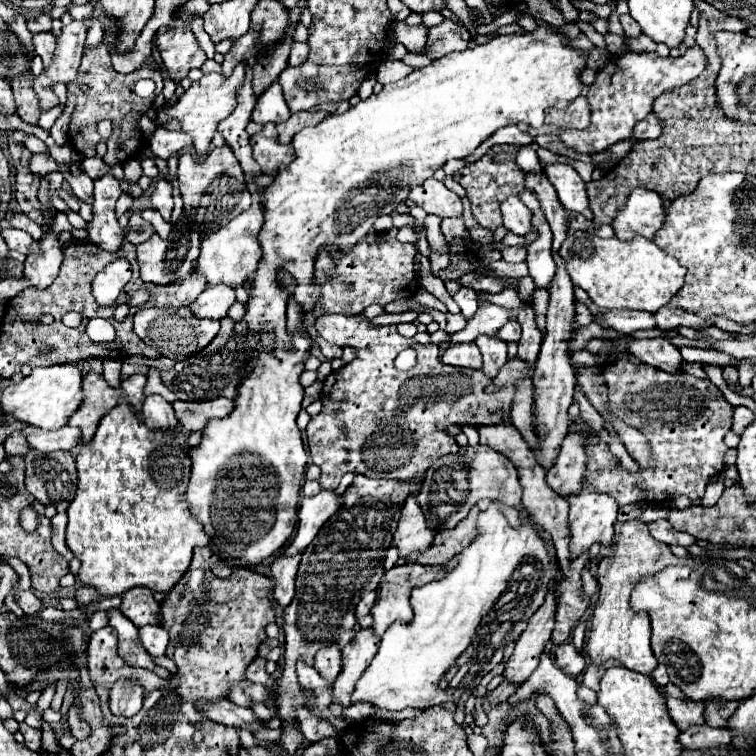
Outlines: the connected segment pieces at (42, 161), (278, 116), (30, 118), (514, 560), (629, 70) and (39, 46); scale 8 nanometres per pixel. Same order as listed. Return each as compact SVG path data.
M33 155L31 171L35 171L35 175L39 175L39 177L45 177L47 171L57 171L57 163L49 155Z
M275 81L271 87L265 89L265 95L261 95L261 99L257 99L257 105L253 109L251 121L265 125L265 123L283 123L289 119L289 107L283 99L283 91L281 85Z
M31 73L23 75L21 79L15 79L13 95L15 95L15 103L17 103L17 115L25 123L37 125L41 113L37 107L37 95L33 91L33 75Z
M495 501L495 503L491 503L491 507L489 507L487 511L479 513L479 527L477 527L477 529L479 529L479 537L477 537L467 549L463 549L463 551L459 553L459 563L457 563L457 567L455 567L451 573L447 573L445 579L427 583L427 585L423 585L423 587L415 587L415 589L411 591L411 607L413 607L413 611L415 611L413 619L411 619L407 625L403 625L401 621L389 625L389 629L385 631L385 635L383 635L383 639L381 639L381 647L379 647L377 657L371 661L371 665L363 671L363 675L361 675L359 681L355 683L355 689L353 689L353 695L351 695L351 705L355 705L355 703L371 703L373 707L381 707L381 709L387 709L387 711L403 711L403 709L407 709L407 707L425 711L425 709L429 709L429 707L435 707L435 705L441 705L441 703L447 703L447 701L457 703L463 693L475 689L475 687L481 683L481 679L483 679L497 663L501 663L505 645L511 643L511 641L515 641L515 639L525 631L527 621L529 621L531 615L539 609L539 605L541 605L543 599L545 599L545 593L549 591L549 587L551 587L551 583L553 583L555 569L551 567L551 561L549 561L545 543L541 541L541 537L537 535L537 531L529 525L531 519L521 519L519 529L511 529L509 523L507 523L507 519L505 519L505 515L499 511L499 505L501 505L501 503Z
M699 45L689 47L683 57L659 57L657 53L625 53L619 59L607 63L603 71L597 73L595 83L591 85L587 99L591 101L590 125L583 131L563 131L561 139L567 147L577 153L601 153L617 141L631 139L633 127L637 121L645 119L653 111L653 101L671 89L677 89L691 79L695 79L707 65L707 59Z
M39 33L39 35L33 35L33 45L35 45L35 53L39 57L43 57L44 69L47 69L47 65L51 63L53 59L53 53L55 53L55 35L53 33Z

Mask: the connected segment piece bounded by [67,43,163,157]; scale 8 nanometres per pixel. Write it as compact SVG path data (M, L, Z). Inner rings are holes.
M101 43L99 47L87 51L83 55L83 61L81 61L81 67L79 67L79 77L73 83L73 87L69 87L71 91L77 93L77 105L75 105L75 113L73 113L71 125L69 125L69 137L67 139L85 157L95 157L97 155L95 145L101 139L101 137L97 137L97 123L99 121L107 119L107 121L111 121L117 127L121 123L121 117L127 115L129 111L145 113L147 107L141 101L137 101L137 95L133 91L133 87L135 87L135 83L139 79L153 79L155 85L157 85L155 91L161 91L163 89L161 73L153 65L147 65L143 69L137 69L137 71L133 71L129 75L121 75L111 65L111 53L113 53L113 45L111 43ZM83 83L89 85L89 91L79 91L79 87Z

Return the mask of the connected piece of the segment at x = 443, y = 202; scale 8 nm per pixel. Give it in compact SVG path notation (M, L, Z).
M427 179L421 187L415 187L409 195L421 209L427 213L443 217L461 217L463 215L463 203L461 199L449 191L441 181Z

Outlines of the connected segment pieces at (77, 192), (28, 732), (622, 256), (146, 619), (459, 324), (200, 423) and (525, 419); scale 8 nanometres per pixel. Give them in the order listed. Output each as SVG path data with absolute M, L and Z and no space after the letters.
M85 173L81 175L67 175L67 181L73 189L73 195L83 201L83 203L93 203L93 179L87 177Z
M21 723L19 731L21 731L23 737L25 737L23 743L27 743L27 747L31 747L31 751L39 751L39 745L41 745L41 733L39 733L37 729L29 727L27 723Z
M571 231L565 243L561 245L559 255L567 261L567 271L571 275L571 281L579 285L595 305L605 309L639 309L639 311L657 313L679 293L679 289L685 283L685 267L679 265L675 257L661 251L653 241L641 237L635 237L633 241L627 243L627 241L619 241L617 237L601 239L589 231Z
M135 587L129 593L123 593L119 611L135 623L135 627L161 625L161 607L153 599L153 593L145 587Z
M447 313L447 327L445 327L445 331L449 331L449 335L453 335L457 329L463 329L465 327L465 317L463 315L451 315L451 313Z
M219 397L213 401L173 401L175 417L185 431L201 431L213 417L225 417L233 411L233 401Z
M523 379L517 387L517 395L513 397L513 425L519 429L523 439L533 449L535 445L535 431L529 419L533 417L533 383L531 379Z

